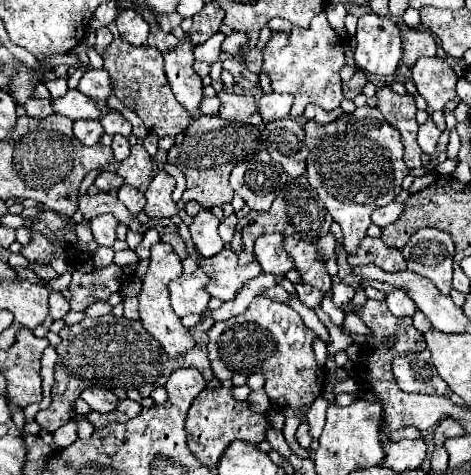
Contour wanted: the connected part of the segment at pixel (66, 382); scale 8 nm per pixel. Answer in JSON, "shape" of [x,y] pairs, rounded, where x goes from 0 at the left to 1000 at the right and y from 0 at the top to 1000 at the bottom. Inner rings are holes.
{"shape":[[[180,667],[159,684],[142,684],[125,697],[134,714],[121,731],[121,764],[117,764],[117,811],[108,823],[108,853],[96,865],[83,865],[74,886],[87,903],[113,912],[130,895],[138,895],[159,869],[155,848],[185,815],[223,815],[223,819],[291,819],[299,836],[316,836],[316,827],[333,815],[350,815],[367,777],[412,773],[423,777],[439,802],[452,798],[446,760],[439,741],[439,697],[448,693],[444,667],[431,667],[414,688],[401,691],[403,703],[414,709],[414,731],[384,752],[355,752],[346,731],[325,718],[321,701],[299,684],[299,676],[274,676],[265,667]]]}

